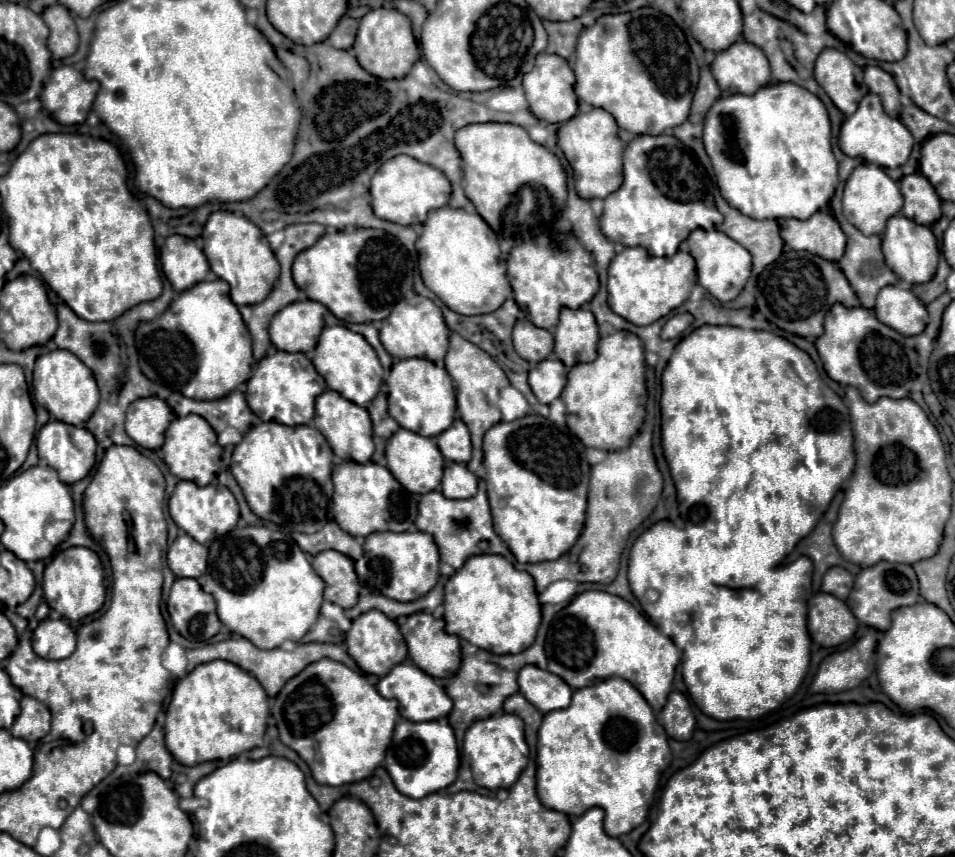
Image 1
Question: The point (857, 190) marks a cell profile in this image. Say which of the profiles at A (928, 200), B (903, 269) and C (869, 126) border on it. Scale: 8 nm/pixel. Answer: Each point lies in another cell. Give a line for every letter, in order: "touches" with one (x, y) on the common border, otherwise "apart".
A: touches (900, 194)
B: touches (887, 220)
C: touches (876, 164)

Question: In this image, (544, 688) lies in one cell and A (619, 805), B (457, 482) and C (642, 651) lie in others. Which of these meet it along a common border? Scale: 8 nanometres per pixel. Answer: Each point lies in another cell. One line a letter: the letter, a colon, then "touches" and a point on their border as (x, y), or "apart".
A: touches (562, 707)
B: apart
C: touches (561, 678)

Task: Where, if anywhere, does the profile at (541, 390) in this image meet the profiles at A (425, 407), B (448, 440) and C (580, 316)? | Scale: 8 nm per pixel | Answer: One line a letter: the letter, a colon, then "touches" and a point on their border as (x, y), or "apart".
A: apart
B: apart
C: touches (561, 361)

